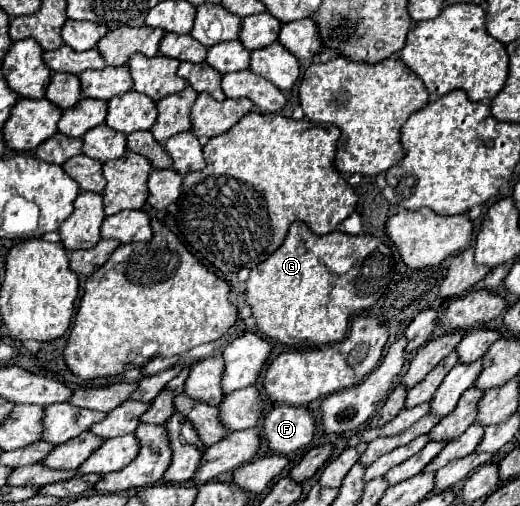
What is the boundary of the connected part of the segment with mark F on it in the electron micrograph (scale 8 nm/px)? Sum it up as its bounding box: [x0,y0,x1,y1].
[262,406,314,454]

